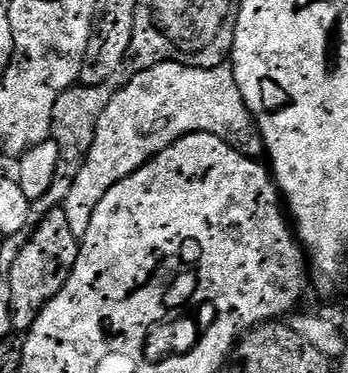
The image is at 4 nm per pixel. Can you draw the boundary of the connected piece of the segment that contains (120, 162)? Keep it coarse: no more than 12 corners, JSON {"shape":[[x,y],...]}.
{"shape":[[233,67],[137,72],[96,126],[64,207],[100,198],[193,132],[264,152]]}

